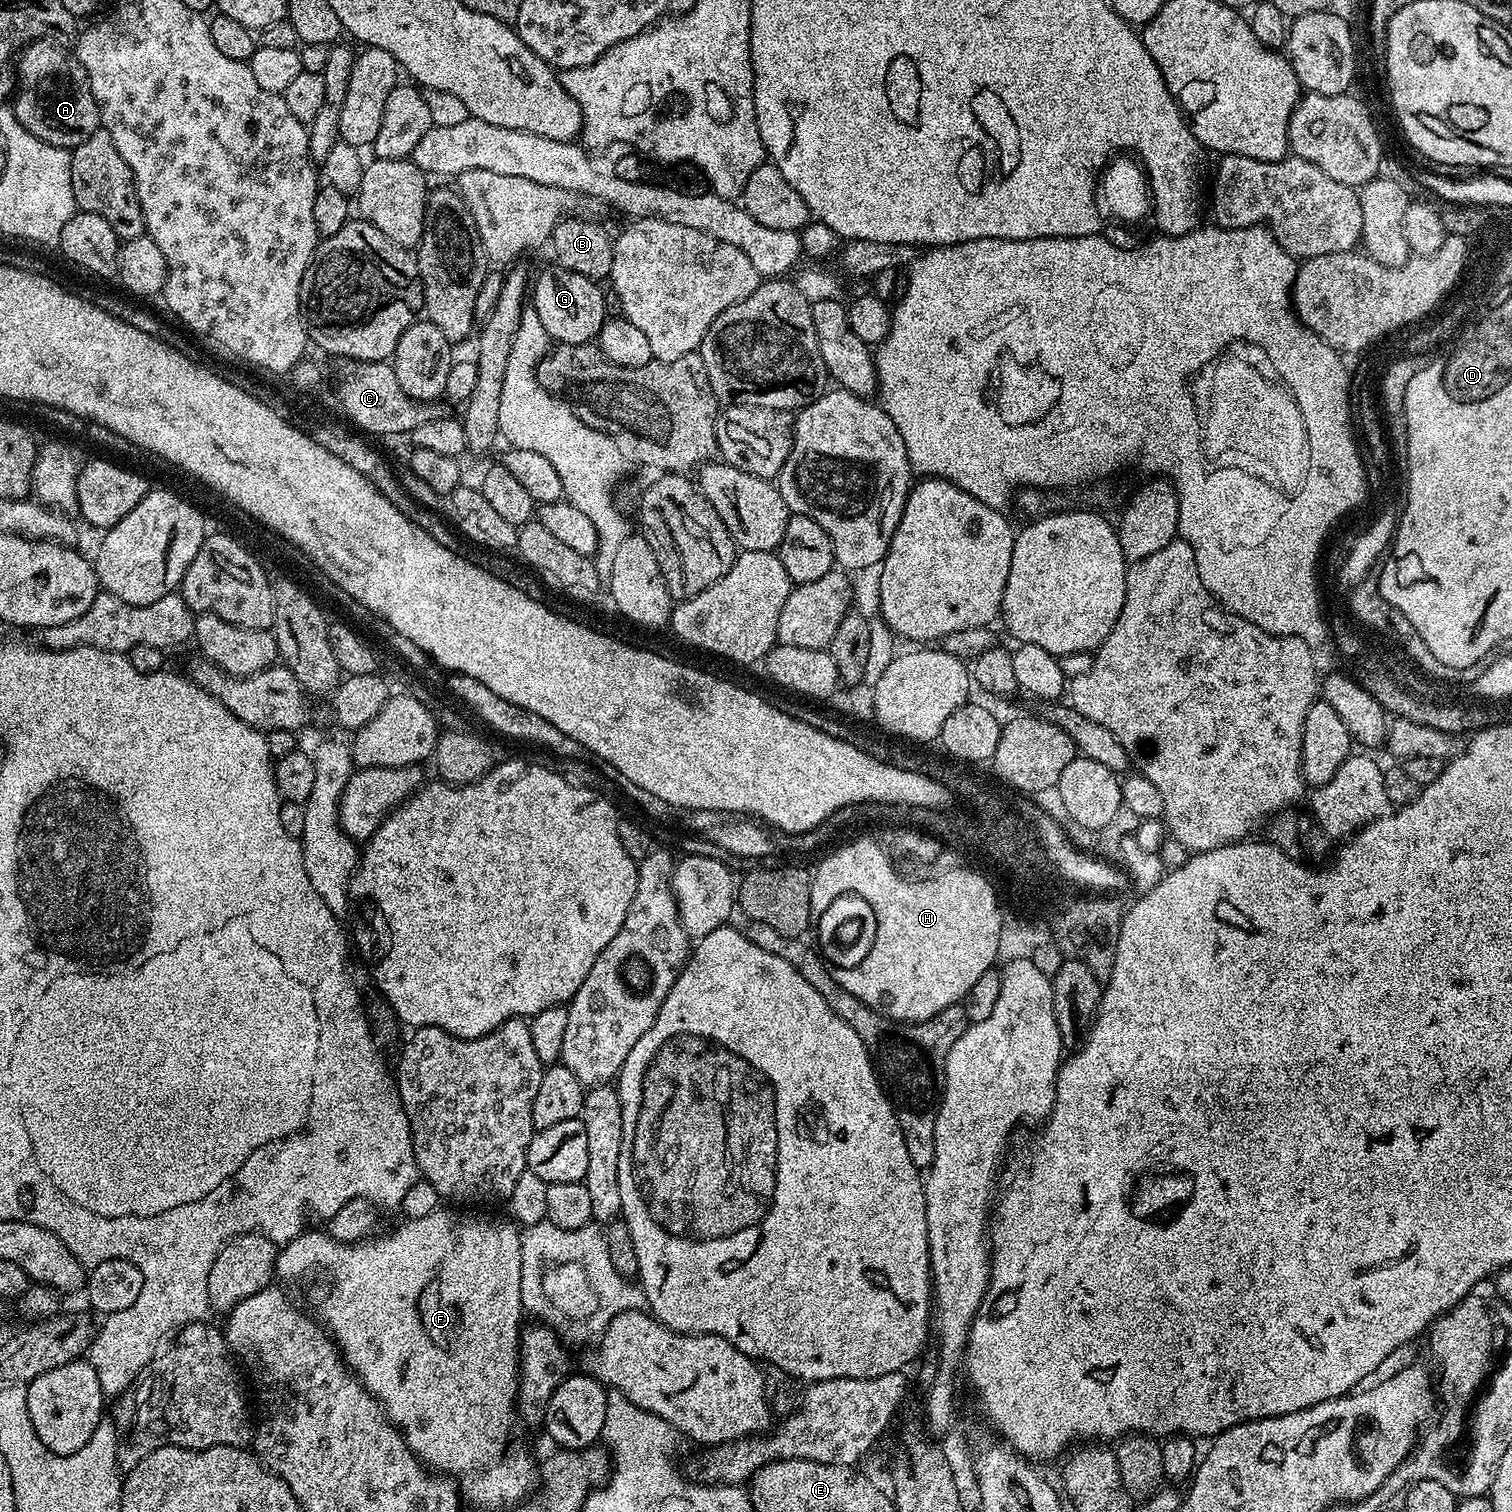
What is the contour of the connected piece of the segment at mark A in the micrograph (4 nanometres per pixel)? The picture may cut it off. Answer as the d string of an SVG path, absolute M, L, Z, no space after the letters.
M36 42L27 49L28 57L24 60L24 69L19 69L18 84L19 92L15 97L14 111L16 121L22 127L27 128L29 132L35 134L39 140L47 144L53 144L59 148L67 148L69 150L77 148L82 142L86 142L86 138L90 138L90 134L94 134L100 127L100 111L96 105L94 94L90 90L90 82L84 67L80 65L80 61L75 58L60 56L61 49L47 42Z

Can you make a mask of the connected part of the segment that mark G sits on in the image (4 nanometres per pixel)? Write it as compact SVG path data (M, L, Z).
M551 266L540 277L535 277L534 287L530 292L531 307L536 309L544 331L553 341L562 344L587 344L595 341L606 321L604 303L602 302L602 287L597 281L586 278L582 274L574 274L559 266Z

